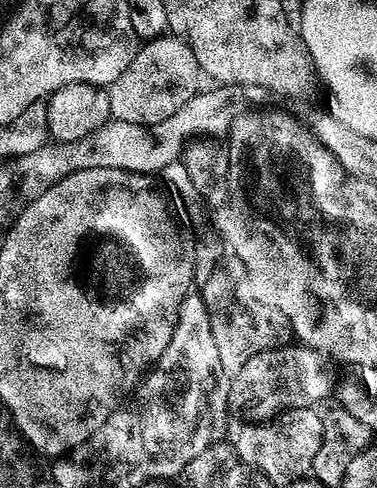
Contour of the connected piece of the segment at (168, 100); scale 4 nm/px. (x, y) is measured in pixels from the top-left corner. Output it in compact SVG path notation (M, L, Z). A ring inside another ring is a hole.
M161 35L145 40L136 54L127 58L124 70L107 86L108 109L111 120L153 125L171 115L178 101L172 96L176 93L176 84L184 77L184 64L190 57L183 44L171 35Z

